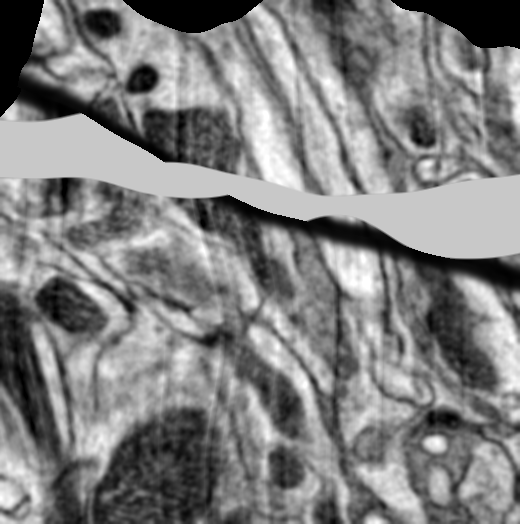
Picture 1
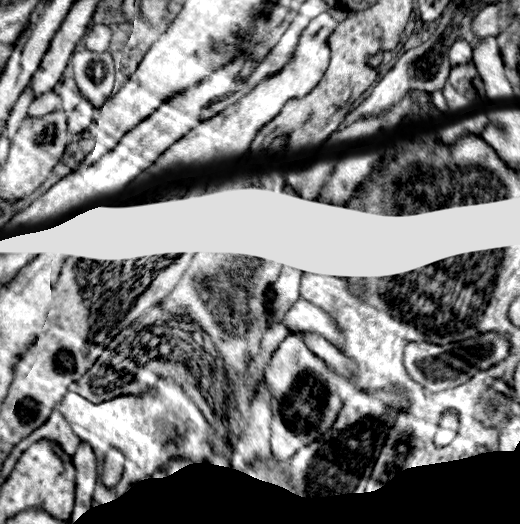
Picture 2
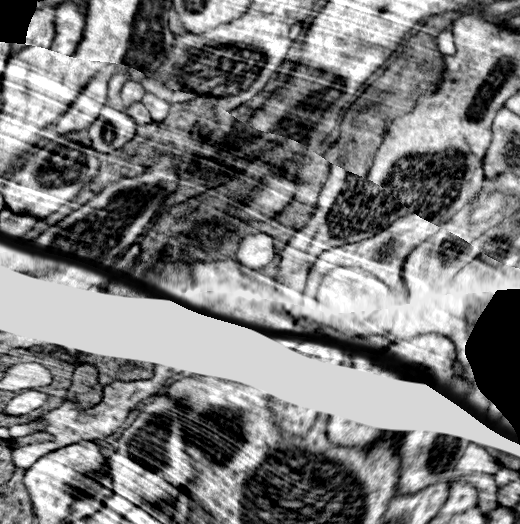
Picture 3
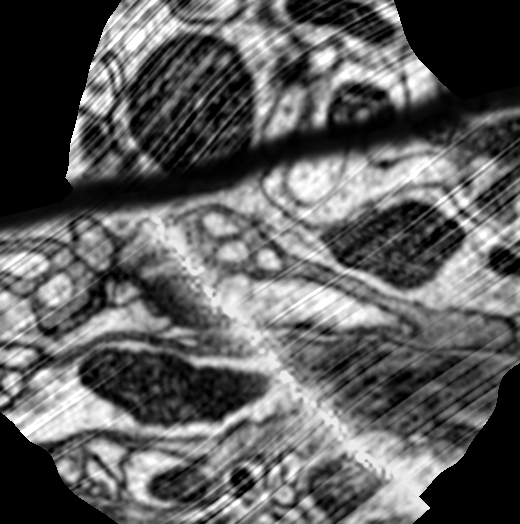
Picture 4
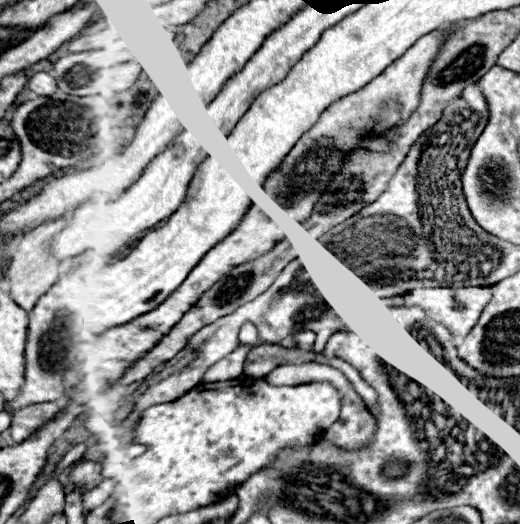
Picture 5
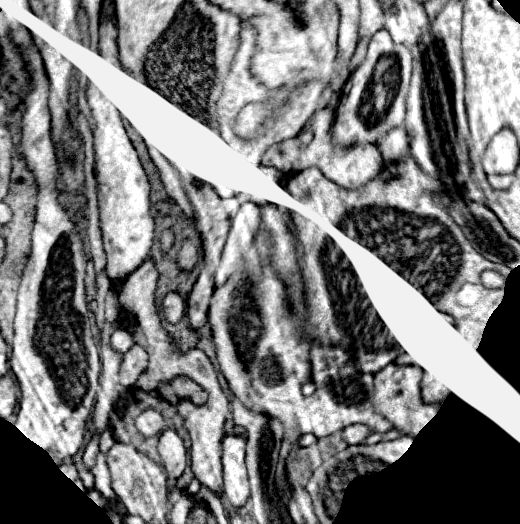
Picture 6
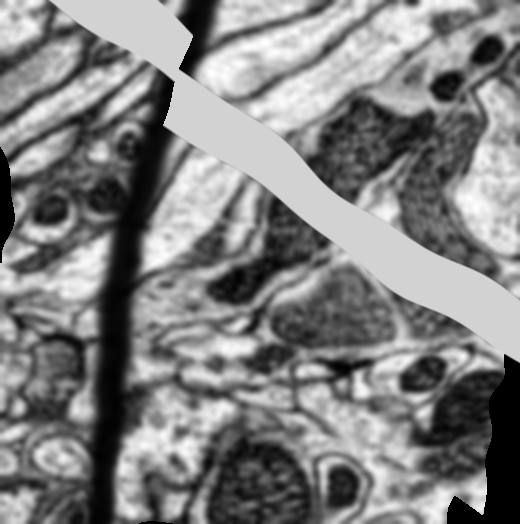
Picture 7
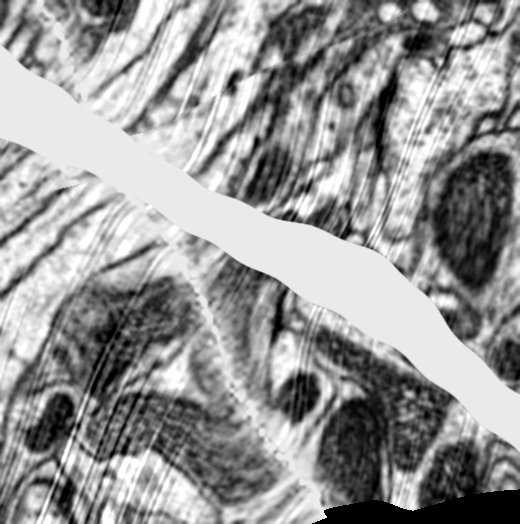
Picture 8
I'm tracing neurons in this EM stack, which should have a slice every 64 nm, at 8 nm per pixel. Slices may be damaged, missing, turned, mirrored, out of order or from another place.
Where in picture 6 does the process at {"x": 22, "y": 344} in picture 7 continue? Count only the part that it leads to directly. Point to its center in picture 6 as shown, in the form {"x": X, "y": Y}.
{"x": 132, "y": 477}

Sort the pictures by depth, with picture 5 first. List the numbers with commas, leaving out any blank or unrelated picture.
5, 8, 7, 2, 1, 6, 4, 3

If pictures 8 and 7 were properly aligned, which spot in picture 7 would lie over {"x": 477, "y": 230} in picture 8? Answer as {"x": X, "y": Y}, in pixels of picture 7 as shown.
{"x": 287, "y": 506}

